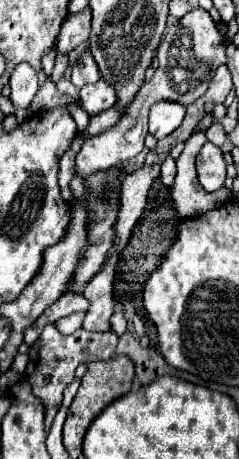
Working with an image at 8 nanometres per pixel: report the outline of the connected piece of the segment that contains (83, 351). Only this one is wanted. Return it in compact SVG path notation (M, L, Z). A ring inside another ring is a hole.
M46 325L38 341L30 347L30 361L26 367L26 377L32 385L34 395L38 395L44 403L44 407L60 407L62 403L62 391L74 381L74 371L80 363L90 363L90 361L102 361L102 359L112 359L116 351L118 335L114 331L106 333L92 333L86 329L78 329L72 335L60 335L54 325Z

